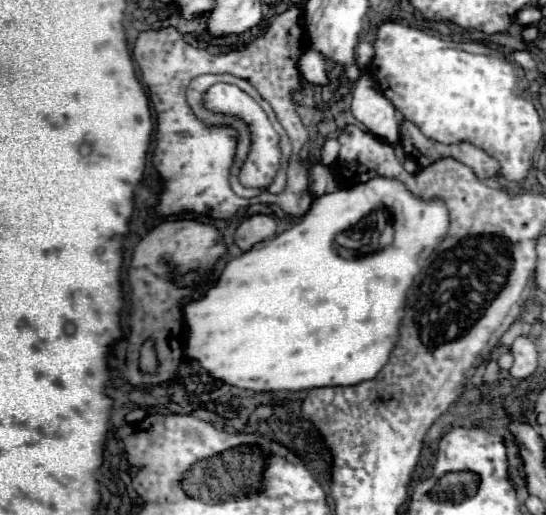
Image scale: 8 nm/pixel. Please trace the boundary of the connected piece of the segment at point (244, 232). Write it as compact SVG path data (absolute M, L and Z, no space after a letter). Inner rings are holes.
M253 215L237 227L233 239L241 251L249 251L255 243L271 239L273 235L275 235L275 221L269 215Z

